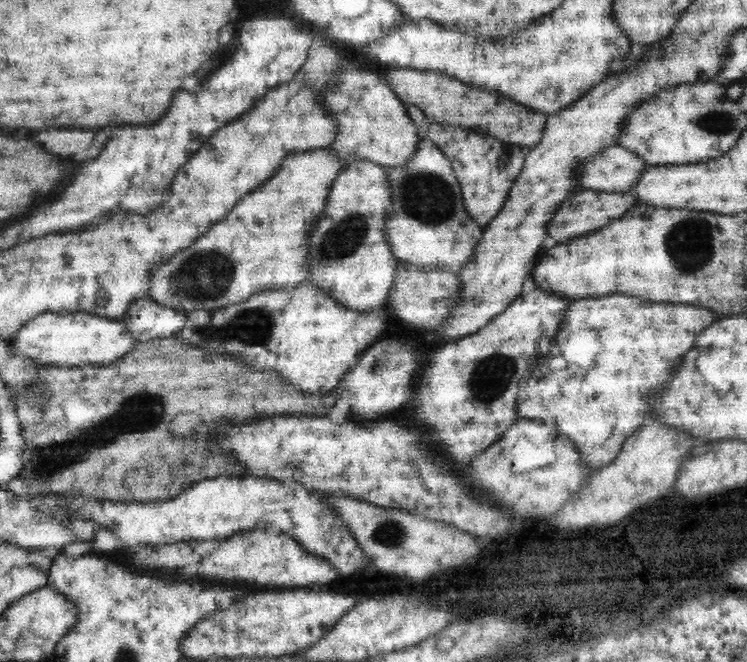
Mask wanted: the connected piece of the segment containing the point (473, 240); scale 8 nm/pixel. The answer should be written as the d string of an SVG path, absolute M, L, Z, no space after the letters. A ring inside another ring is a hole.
M425 133L422 135L416 154L412 156L412 160L406 162L406 166L400 168L385 166L385 168L392 195L392 206L386 215L386 241L390 243L394 256L398 261L410 262L418 270L444 270L457 274L462 272L464 266L470 262L476 246L480 244L485 227L476 223L464 207L461 186L453 166L444 153Z

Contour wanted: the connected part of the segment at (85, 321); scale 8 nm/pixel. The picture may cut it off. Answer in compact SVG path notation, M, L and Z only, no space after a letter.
M78 311L78 314L39 314L29 320L10 339L10 343L16 355L30 357L43 366L62 366L67 369L70 366L83 367L88 364L109 365L128 354L137 342L128 333L128 324L124 324L123 319L99 317Z

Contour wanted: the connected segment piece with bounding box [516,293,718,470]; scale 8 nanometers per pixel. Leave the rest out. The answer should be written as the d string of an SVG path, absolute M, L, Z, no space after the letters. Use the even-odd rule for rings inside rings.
M622 293L572 302L549 354L536 362L526 384L520 388L516 402L518 418L551 425L552 431L572 439L584 465L592 470L602 469L618 456L624 441L650 417L656 388L672 380L672 370L696 346L696 338L716 320L715 313L696 305L645 301Z

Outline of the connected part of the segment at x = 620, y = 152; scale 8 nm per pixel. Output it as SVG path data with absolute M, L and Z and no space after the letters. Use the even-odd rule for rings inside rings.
M608 146L574 170L576 186L578 190L628 192L647 165L636 152L622 146Z

